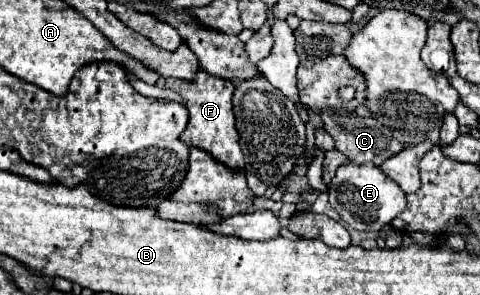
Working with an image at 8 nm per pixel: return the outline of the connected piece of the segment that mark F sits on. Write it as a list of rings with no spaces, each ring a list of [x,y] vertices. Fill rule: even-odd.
[[[205,70],[197,72],[195,82],[183,82],[177,78],[165,78],[163,80],[165,88],[175,90],[183,100],[185,106],[189,110],[189,126],[185,128],[185,132],[181,134],[181,140],[187,146],[195,146],[205,150],[207,154],[211,154],[217,162],[225,164],[227,168],[243,168],[243,152],[239,146],[239,134],[237,134],[235,116],[231,110],[231,96],[233,96],[233,82],[223,80],[223,78],[215,78],[211,74],[207,74]]]

